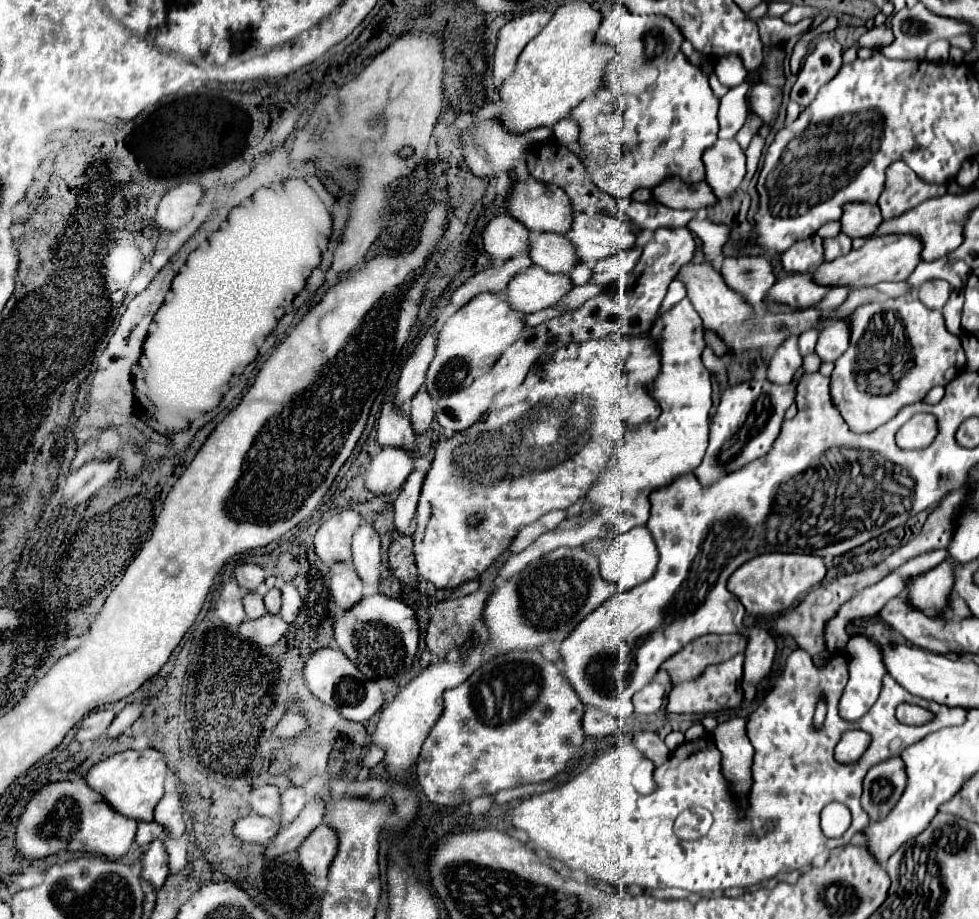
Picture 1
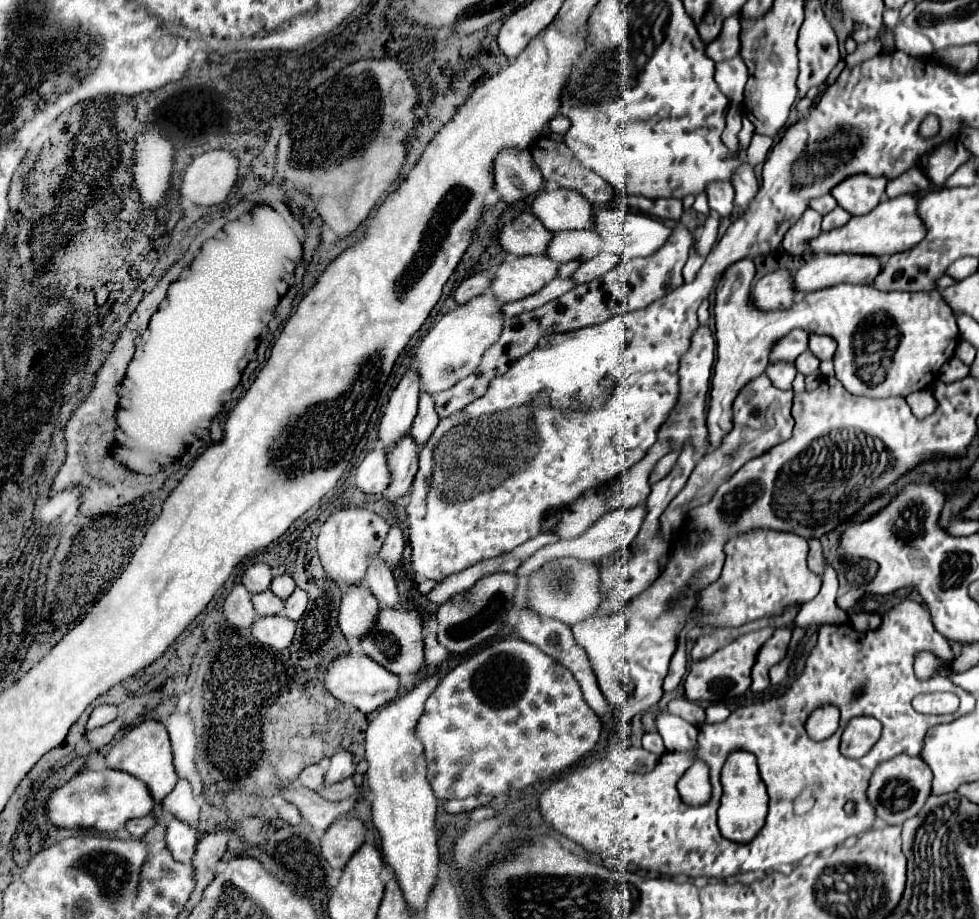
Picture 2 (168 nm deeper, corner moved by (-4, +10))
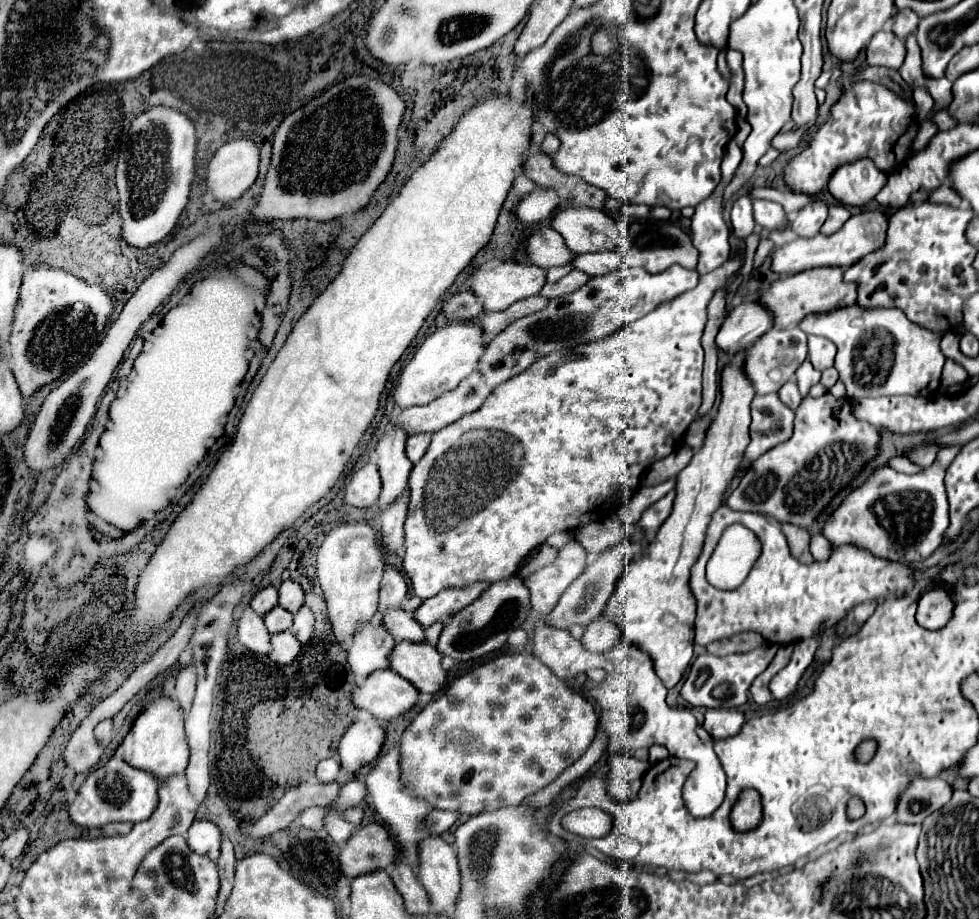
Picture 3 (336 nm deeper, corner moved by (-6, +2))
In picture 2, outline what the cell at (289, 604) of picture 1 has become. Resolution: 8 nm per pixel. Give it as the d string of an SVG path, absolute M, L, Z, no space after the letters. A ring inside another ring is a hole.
M300 587L294 589L294 593L284 601L286 609L284 609L284 615L298 621L302 617L302 613L306 611L306 603L308 603L308 593Z

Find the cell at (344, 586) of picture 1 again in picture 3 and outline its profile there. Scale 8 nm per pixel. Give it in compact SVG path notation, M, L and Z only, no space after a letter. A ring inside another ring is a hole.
M364 625L364 629L356 633L352 649L348 649L348 663L352 673L362 681L378 669L390 669L390 653L394 645L396 641L392 641L392 635L382 625Z

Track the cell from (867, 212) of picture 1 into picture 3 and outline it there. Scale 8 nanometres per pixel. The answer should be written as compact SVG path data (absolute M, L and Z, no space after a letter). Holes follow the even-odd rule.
M856 159L836 167L828 181L828 189L844 205L864 205L870 201L882 187L886 175L876 169L872 159Z

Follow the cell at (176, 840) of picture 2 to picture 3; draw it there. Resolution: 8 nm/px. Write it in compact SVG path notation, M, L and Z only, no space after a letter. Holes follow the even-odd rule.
M194 821L188 831L188 845L192 845L192 849L198 853L208 853L212 861L216 861L220 855L220 841L222 831L212 821Z

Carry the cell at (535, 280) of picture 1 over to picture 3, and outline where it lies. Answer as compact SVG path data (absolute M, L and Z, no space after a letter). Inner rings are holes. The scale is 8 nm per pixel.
M504 261L500 265L496 265L494 269L486 269L486 267L476 267L470 275L468 275L468 287L470 291L482 301L486 311L504 311L506 307L510 307L512 303L538 295L540 289L546 283L546 271L536 267L536 265L522 265L516 261Z

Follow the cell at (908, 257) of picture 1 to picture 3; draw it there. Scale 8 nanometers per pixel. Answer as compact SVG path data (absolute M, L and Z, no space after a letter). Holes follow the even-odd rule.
M816 267L796 275L786 275L784 279L776 279L768 289L758 293L760 305L772 315L772 323L778 329L798 325L806 315L828 313L840 307L850 307L856 303L856 285L842 281L844 269L840 267Z

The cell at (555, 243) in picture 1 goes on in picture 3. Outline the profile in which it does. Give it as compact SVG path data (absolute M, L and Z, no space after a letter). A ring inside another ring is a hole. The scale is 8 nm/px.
M600 251L600 253L584 253L576 255L572 261L572 267L596 277L596 275L606 275L612 271L618 271L624 267L624 257L616 251Z

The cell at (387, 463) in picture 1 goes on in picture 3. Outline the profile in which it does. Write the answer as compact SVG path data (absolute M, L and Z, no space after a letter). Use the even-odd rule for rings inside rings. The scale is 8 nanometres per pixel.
M366 463L352 475L344 491L344 501L352 507L370 507L378 501L378 495L380 495L378 467L374 463Z

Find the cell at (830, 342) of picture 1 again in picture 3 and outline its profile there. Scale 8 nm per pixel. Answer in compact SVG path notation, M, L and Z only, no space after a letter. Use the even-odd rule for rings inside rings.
M810 335L808 337L808 359L814 365L814 369L824 371L834 365L834 355L836 355L836 345L824 337Z

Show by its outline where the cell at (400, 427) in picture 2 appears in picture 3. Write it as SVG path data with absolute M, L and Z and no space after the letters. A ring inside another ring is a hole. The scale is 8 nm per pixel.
M390 429L380 439L378 451L378 471L382 479L382 493L378 499L378 509L386 509L398 497L408 493L408 478L413 464L407 458L405 445L408 436L401 429Z

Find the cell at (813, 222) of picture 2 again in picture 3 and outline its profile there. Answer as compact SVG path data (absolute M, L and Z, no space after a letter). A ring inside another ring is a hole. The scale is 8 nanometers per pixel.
M812 195L810 203L806 203L792 221L792 231L800 237L814 237L816 233L820 233L820 227L826 217L828 201L822 199L822 195Z

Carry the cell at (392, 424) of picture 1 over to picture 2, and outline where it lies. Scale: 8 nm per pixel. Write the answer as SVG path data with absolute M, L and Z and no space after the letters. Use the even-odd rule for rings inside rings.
M404 435L398 443L394 443L390 447L388 459L390 459L392 483L386 489L384 497L396 503L408 495L414 475L418 471L418 445L412 439L412 435Z

